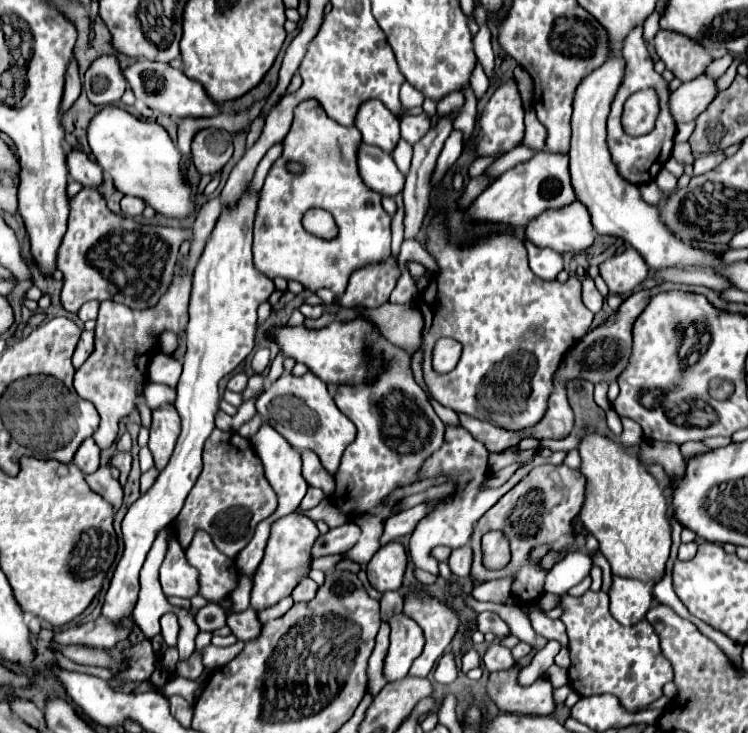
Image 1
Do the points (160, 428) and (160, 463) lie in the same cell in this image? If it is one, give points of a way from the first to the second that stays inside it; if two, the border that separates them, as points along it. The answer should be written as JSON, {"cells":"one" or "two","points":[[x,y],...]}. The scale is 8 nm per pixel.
{"cells":"one","points":[[159,445]]}

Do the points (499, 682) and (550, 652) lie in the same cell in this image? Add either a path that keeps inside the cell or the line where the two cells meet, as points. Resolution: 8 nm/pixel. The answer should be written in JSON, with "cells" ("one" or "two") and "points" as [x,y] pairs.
{"cells":"two","points":[[519,670],[517,682],[522,687],[529,687],[531,684],[534,684],[537,680],[540,680],[541,678],[545,677]]}

